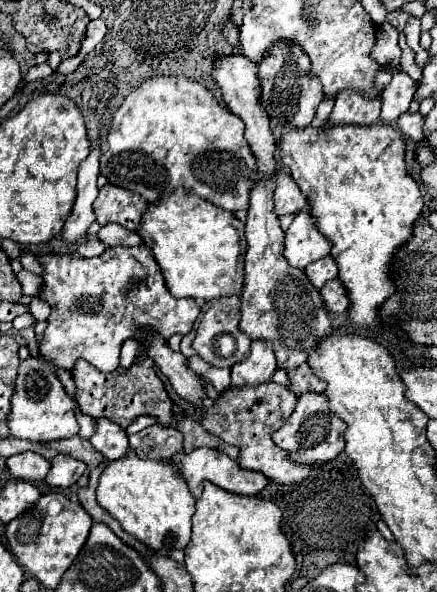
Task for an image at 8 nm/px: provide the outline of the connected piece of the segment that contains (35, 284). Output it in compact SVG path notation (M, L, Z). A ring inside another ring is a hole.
M28 270L18 272L18 280L20 280L20 284L22 284L24 294L28 294L28 296L38 294L38 292L40 292L40 288L42 288L42 280L40 280L36 274L28 272Z

